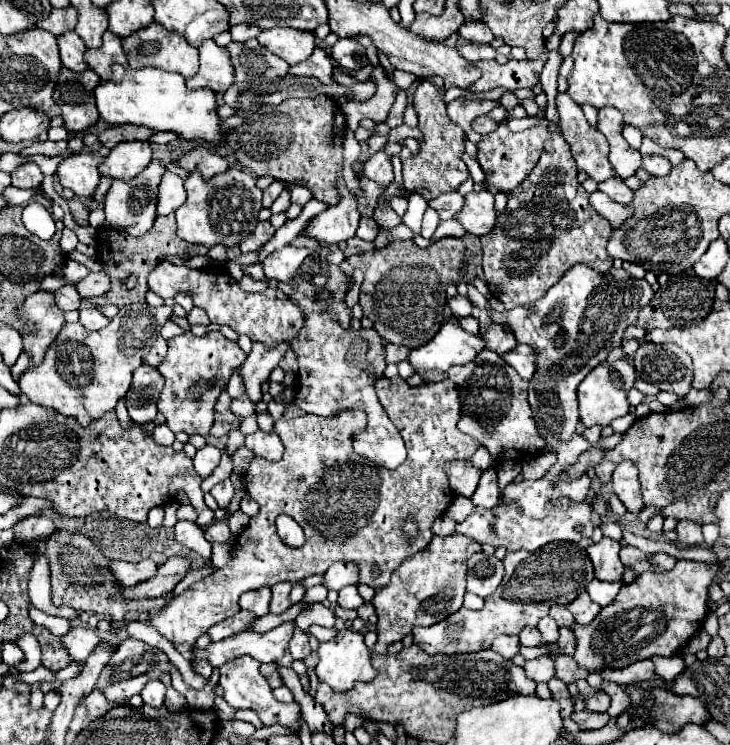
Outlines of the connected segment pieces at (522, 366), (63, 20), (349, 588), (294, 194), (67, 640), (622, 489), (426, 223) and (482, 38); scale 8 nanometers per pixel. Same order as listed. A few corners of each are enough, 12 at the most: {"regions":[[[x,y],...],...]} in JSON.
{"regions":[[[516,345],[502,359],[528,381],[534,373],[530,345]],[[52,9],[36,27],[56,37],[74,29],[76,9]],[[346,585],[338,593],[342,609],[358,609],[364,599],[356,585]],[[292,185],[286,187],[290,201],[306,205],[312,199],[308,189]],[[72,627],[62,639],[62,647],[74,661],[86,661],[98,633]],[[622,459],[612,475],[612,487],[628,511],[638,513],[638,469]],[[428,207],[422,219],[422,237],[430,239],[440,217],[436,209]],[[480,21],[464,22],[459,35],[473,43],[491,43],[492,31]]]}

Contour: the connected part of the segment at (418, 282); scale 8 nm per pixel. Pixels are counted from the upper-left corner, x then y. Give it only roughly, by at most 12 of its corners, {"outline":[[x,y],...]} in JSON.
{"outline":[[462,239],[348,257],[386,343],[416,349],[444,321]]}

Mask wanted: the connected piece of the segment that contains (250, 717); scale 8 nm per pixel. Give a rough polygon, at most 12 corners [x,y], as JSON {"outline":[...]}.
{"outline":[[238,709],[235,719],[252,723],[256,729],[264,727],[257,713]]}

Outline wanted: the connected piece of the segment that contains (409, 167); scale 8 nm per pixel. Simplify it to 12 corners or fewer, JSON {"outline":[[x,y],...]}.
{"outline":[[420,81],[412,101],[424,135],[402,161],[404,187],[426,201],[470,173],[464,131],[444,89]]}

